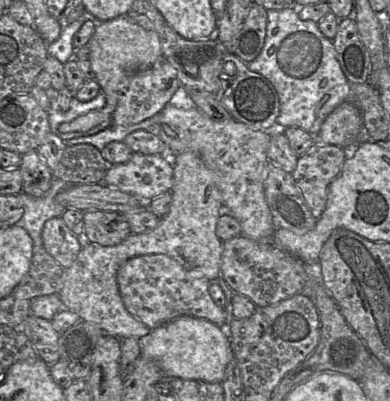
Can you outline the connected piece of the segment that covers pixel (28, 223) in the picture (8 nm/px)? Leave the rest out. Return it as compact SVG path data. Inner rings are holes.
M53 178L49 191L42 197L34 197L23 191L17 194L24 208L20 224L30 235L34 248L44 247L42 230L45 222L54 217L61 217L67 210L56 202L55 196L69 186L64 180Z

